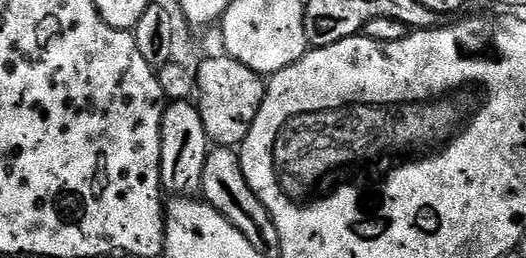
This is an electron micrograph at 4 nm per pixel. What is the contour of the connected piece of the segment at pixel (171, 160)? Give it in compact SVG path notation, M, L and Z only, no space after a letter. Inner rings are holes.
M193 100L172 101L163 108L160 175L162 188L171 198L201 194L204 163L211 148L210 136L204 131L204 119L200 119L200 111Z

